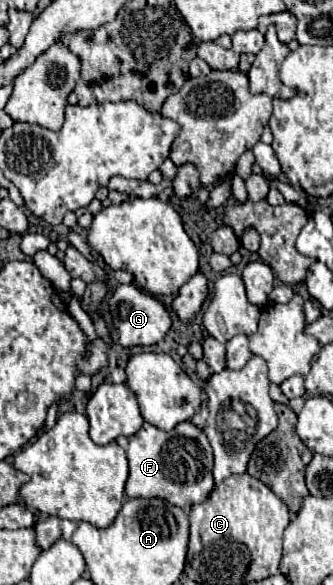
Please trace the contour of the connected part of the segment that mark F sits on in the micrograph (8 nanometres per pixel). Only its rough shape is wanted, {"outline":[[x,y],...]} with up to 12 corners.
{"outline":[[193,422],[127,438],[129,498],[193,506],[213,450]]}

